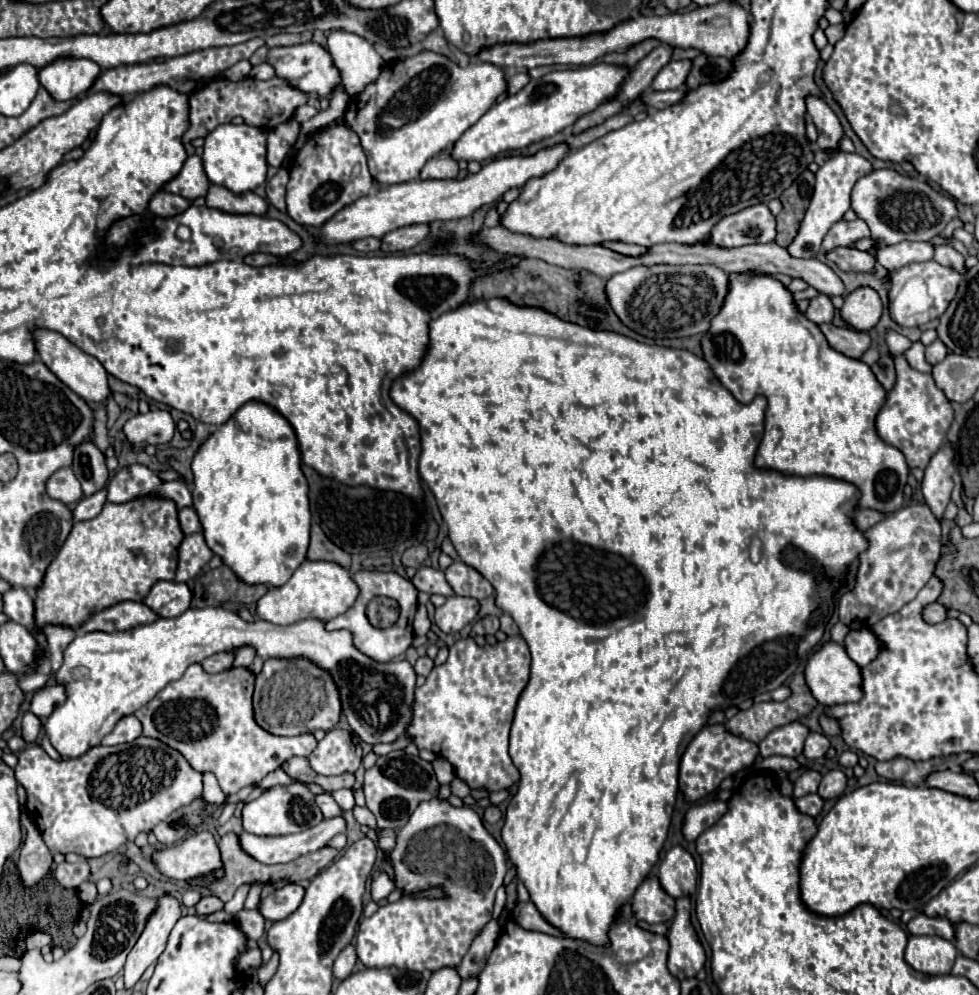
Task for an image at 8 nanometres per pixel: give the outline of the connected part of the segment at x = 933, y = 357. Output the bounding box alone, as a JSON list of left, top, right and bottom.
[925,338,947,364]

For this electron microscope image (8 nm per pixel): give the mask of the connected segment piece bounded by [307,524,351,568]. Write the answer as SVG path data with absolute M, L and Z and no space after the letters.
M315 524L313 530L311 530L311 544L309 544L309 554L307 554L309 560L331 560L331 562L337 562L341 564L343 568L349 568L351 564L351 556L341 550L339 546L335 546L323 532L321 528Z

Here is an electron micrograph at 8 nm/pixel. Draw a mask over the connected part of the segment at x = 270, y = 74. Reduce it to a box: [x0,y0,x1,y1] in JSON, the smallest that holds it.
[250,62,275,80]

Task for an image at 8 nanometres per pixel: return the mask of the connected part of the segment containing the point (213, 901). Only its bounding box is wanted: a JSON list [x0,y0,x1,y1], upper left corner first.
[195,896,225,916]

